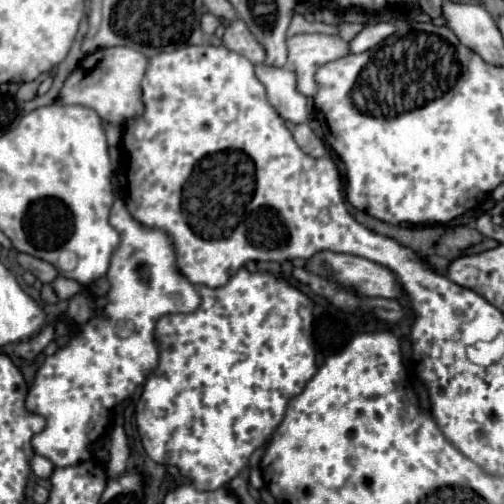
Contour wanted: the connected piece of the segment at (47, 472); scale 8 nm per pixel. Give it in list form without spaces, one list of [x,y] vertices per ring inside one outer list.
[[[35,455],[35,457],[31,459],[31,469],[33,469],[33,473],[35,473],[39,479],[49,479],[49,477],[53,475],[53,471],[55,471],[53,463],[51,463],[49,459],[41,457],[41,455]]]

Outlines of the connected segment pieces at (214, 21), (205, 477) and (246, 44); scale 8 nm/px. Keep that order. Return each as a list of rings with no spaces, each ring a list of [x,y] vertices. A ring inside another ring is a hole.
[[[205,13],[205,15],[201,17],[201,29],[203,29],[205,35],[213,35],[219,25],[221,25],[221,19],[215,17],[215,15],[211,15],[211,13]]]
[[[245,267],[239,269],[229,279],[227,285],[217,287],[217,289],[199,287],[199,293],[201,293],[201,307],[195,313],[169,315],[157,323],[155,335],[159,341],[159,365],[151,373],[151,377],[147,379],[147,383],[143,387],[135,417],[137,417],[137,431],[141,437],[141,443],[153,461],[163,463],[163,465],[175,465],[187,479],[193,481],[193,485],[197,485],[197,489],[219,489],[221,485],[227,485],[249,463],[249,457],[257,447],[263,447],[267,443],[267,439],[273,435],[277,425],[283,421],[289,401],[305,389],[305,385],[309,383],[309,377],[313,377],[313,373],[317,371],[313,333],[311,333],[311,329],[313,329],[313,315],[311,315],[313,303],[307,295],[303,295],[299,289],[291,287],[283,279],[277,279],[269,273],[265,273],[265,275],[263,273],[249,273]]]
[[[241,19],[233,21],[225,29],[223,41],[225,41],[227,49],[233,49],[235,53],[241,53],[251,63],[265,61],[265,47],[255,39],[255,35],[249,31],[249,27],[245,25],[245,21],[241,21]]]

